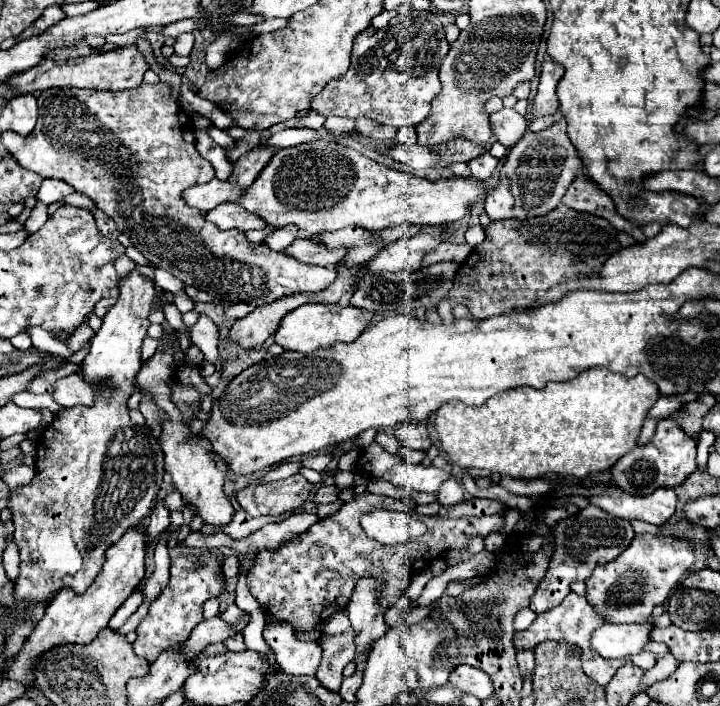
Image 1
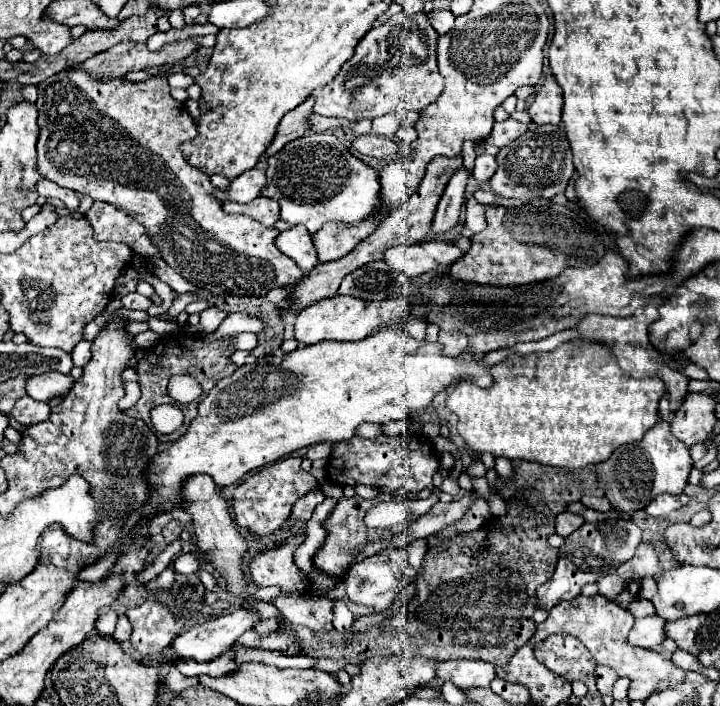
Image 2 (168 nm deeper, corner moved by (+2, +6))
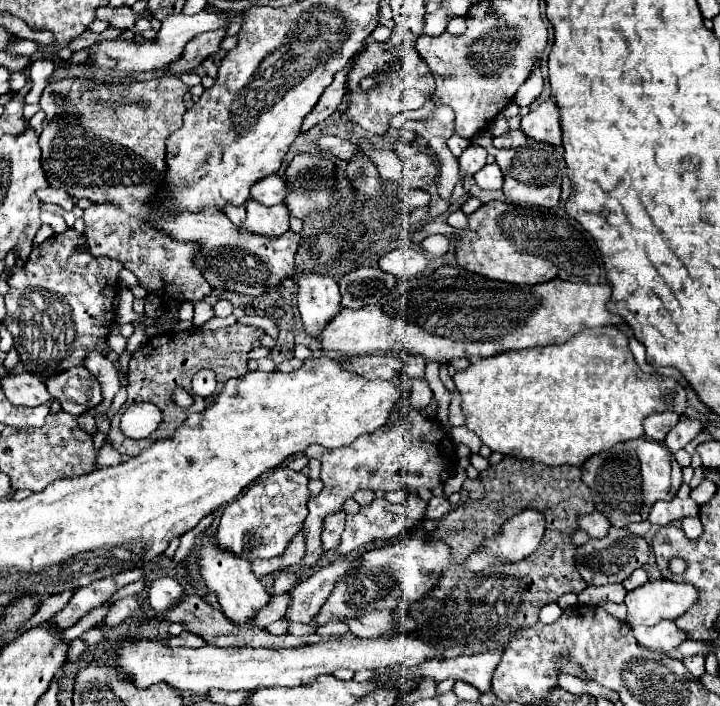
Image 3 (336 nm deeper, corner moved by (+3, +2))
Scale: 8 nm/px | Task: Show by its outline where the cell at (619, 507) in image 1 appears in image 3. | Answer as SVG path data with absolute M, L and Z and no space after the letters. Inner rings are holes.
M674 497L670 501L654 503L654 507L652 507L650 515L648 515L648 521L652 525L664 527L664 525L670 525L670 523L674 523L678 519L688 517L688 515L694 517L694 515L698 515L698 511L700 511L700 507L690 497L686 497L686 499Z

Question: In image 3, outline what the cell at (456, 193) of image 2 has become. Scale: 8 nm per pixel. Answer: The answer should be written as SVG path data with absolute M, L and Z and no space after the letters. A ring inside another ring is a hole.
M470 145L462 155L460 155L460 169L464 169L464 173L474 175L478 169L482 169L486 165L486 149L480 145Z

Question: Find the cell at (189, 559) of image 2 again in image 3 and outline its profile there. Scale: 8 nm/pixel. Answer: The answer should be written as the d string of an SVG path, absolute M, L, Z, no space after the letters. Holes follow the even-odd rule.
M141 578L140 580L128 584L125 587L119 589L107 602L110 604L114 604L118 600L129 596L141 593L145 588L145 579Z

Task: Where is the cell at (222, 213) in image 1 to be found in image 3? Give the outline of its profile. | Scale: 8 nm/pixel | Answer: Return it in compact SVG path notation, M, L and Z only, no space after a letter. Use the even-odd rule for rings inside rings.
M248 201L246 215L248 217L244 221L244 229L254 235L278 237L290 229L290 211L286 205L266 207L258 201Z

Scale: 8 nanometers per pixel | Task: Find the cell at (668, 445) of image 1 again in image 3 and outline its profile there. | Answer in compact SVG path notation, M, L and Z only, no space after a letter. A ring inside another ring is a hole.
M638 437L616 443L612 449L590 457L582 465L582 481L592 491L596 511L606 515L614 527L628 527L634 521L648 519L648 513L656 501L676 497L682 483L682 469L662 443Z

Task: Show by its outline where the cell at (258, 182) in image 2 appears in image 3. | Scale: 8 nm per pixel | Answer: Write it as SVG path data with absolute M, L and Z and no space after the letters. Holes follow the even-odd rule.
M270 175L270 177L266 177L266 179L252 185L250 197L256 199L258 203L262 203L262 205L284 203L284 199L288 197L286 183L278 175Z

